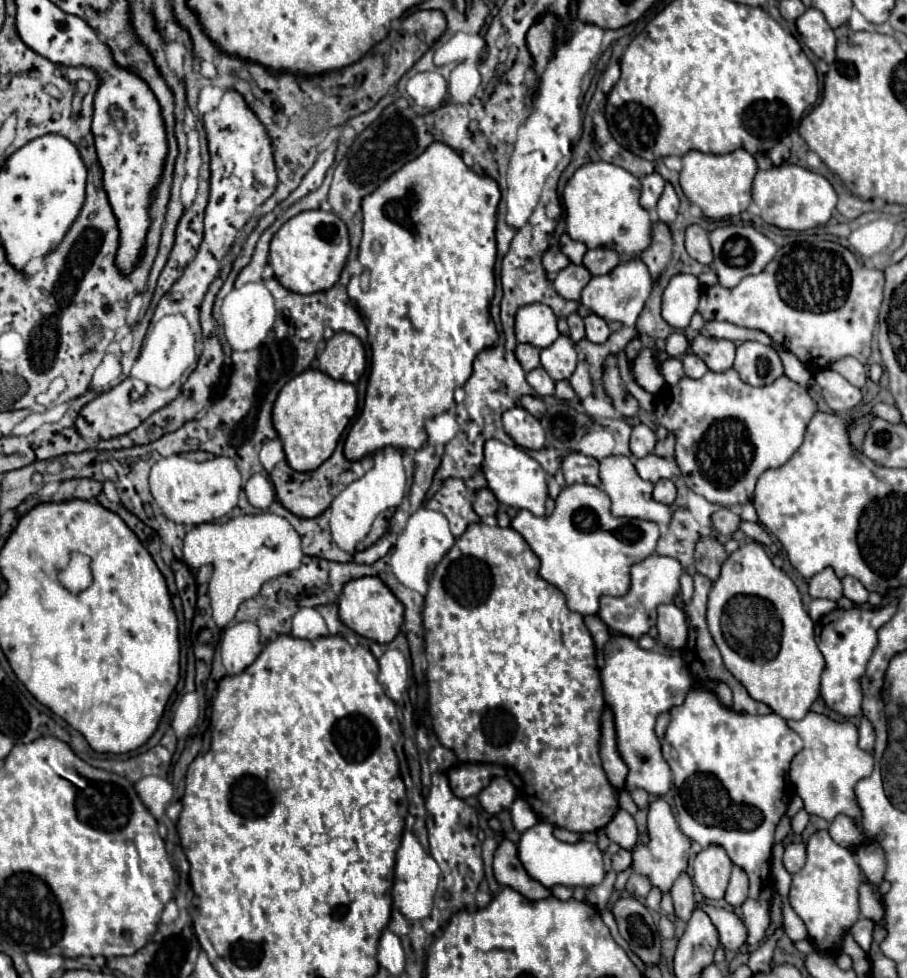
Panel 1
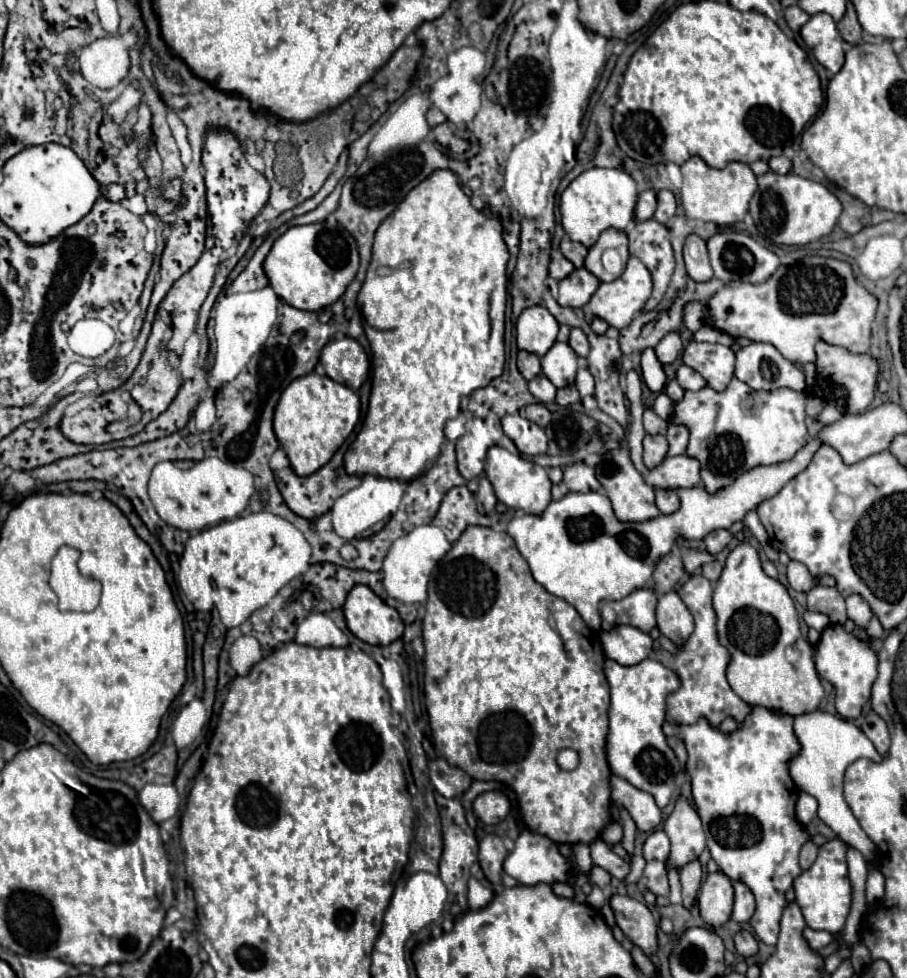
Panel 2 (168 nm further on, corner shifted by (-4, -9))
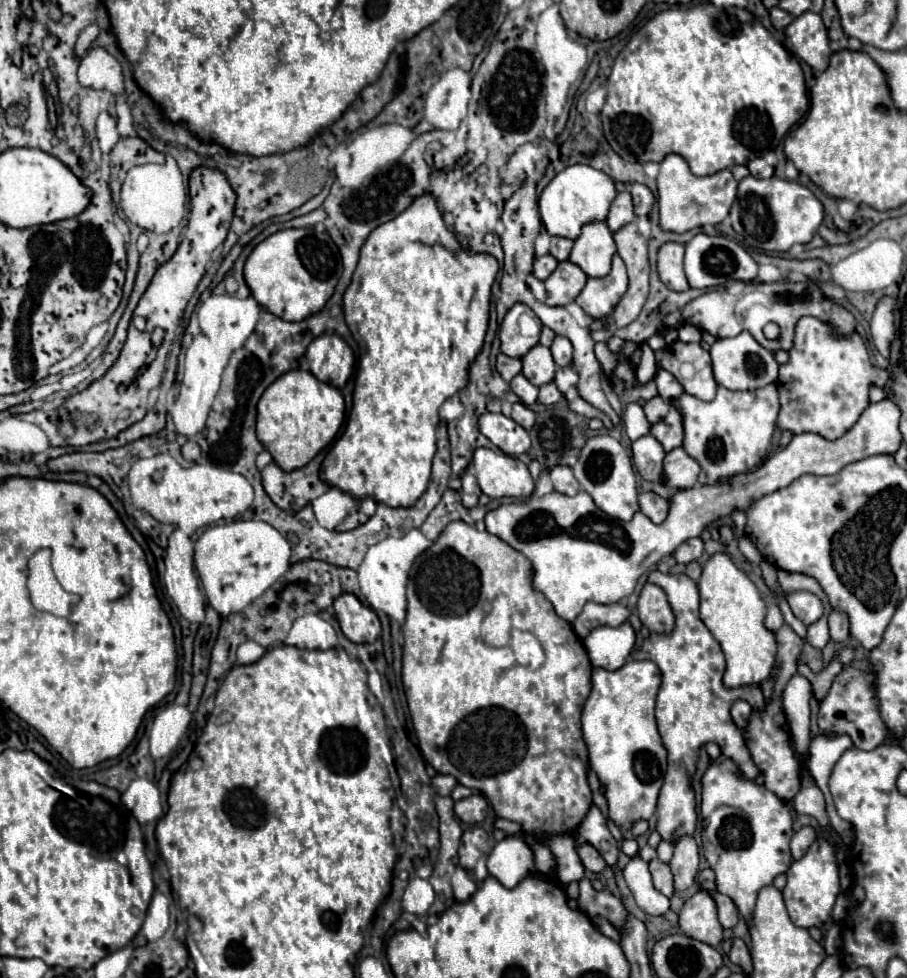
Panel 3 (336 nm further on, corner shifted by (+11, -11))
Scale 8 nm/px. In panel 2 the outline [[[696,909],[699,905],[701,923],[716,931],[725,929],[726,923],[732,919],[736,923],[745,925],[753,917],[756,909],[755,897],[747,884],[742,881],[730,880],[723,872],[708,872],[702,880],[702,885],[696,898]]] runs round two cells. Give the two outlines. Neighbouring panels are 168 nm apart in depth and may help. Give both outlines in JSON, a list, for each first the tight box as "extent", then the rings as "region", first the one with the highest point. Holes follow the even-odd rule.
[{"extent":[696,872,734,931],"region":[[[708,872],[702,880],[702,885],[696,898],[696,909],[699,905],[701,923],[716,931],[725,929],[734,904],[732,880],[723,872]]]},{"extent":[730,880,756,925],"region":[[[732,880],[732,885],[734,904],[730,919],[736,923],[745,925],[753,917],[756,909],[755,897],[751,889],[747,887],[747,884],[742,883],[742,881]]]}]

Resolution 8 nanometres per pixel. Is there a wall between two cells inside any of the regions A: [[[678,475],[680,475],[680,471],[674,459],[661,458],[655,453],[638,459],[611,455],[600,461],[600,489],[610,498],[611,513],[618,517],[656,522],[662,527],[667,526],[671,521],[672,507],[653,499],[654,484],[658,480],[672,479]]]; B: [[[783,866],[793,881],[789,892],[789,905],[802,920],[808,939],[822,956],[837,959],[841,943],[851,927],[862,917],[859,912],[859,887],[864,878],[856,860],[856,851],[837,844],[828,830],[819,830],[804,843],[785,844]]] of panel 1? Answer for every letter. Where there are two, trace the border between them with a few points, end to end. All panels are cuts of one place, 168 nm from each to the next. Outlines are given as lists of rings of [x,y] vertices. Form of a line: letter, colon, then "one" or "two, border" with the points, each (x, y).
A: two, border (633, 458), (636, 472), (653, 485)
B: two, border (806, 844), (803, 865), (792, 874)

